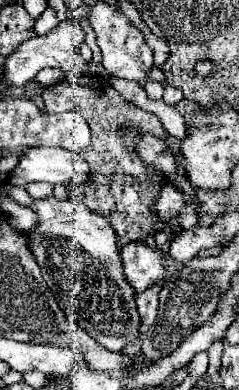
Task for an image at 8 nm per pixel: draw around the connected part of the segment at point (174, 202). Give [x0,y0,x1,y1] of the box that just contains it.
[151,184,185,220]

